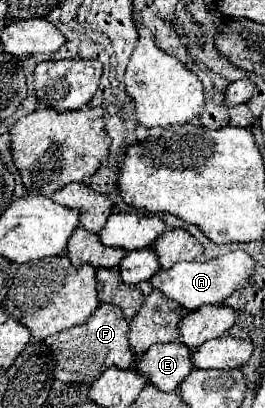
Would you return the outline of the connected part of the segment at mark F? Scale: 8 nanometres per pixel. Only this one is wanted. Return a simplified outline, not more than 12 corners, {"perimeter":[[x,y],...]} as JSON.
{"perimeter":[[115,304],[63,330],[55,382],[93,384],[129,368],[129,320]]}

